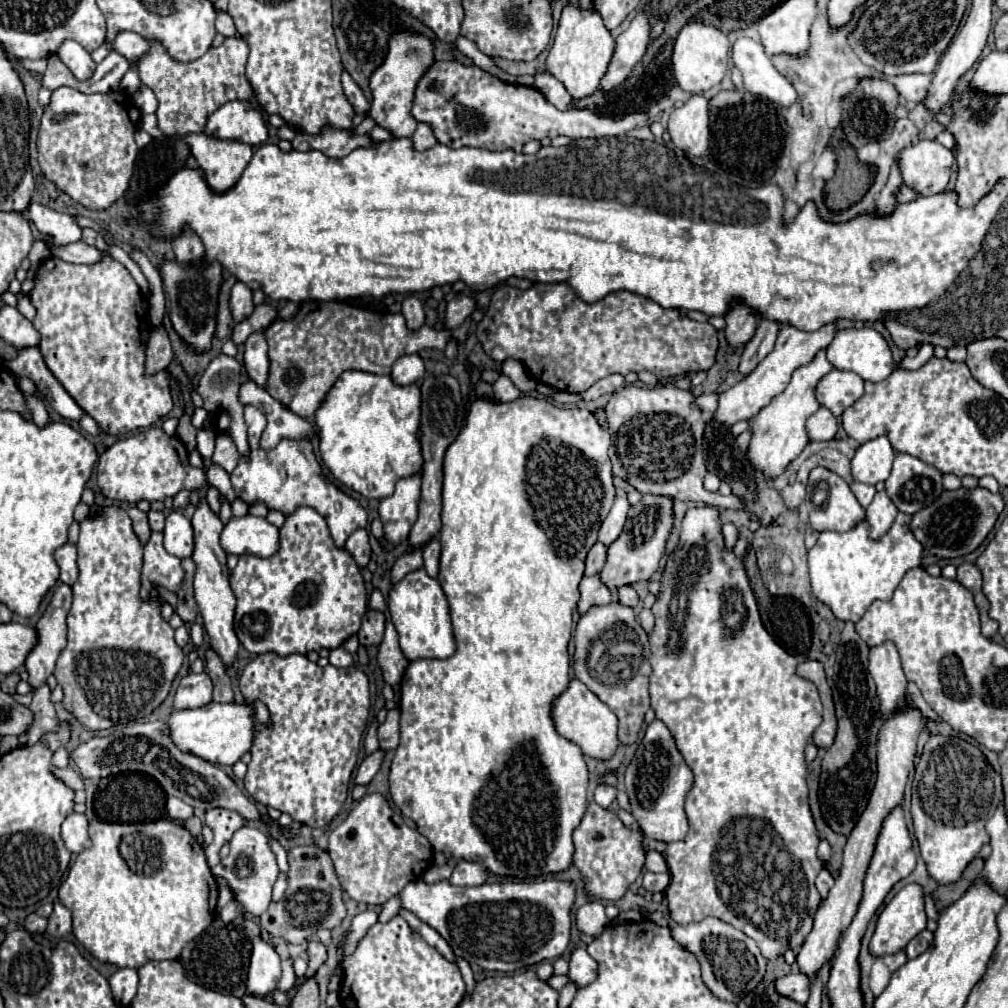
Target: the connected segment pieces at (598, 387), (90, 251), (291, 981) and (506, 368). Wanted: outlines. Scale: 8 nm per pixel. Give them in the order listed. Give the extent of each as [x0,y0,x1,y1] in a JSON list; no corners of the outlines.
[[583,374,625,400],[45,238,103,264],[279,960,295,992],[501,358,537,394]]

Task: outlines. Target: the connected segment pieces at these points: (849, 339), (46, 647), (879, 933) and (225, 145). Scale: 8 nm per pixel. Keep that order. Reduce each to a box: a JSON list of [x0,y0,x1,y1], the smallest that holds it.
[[827,328,895,382],[25,584,71,690],[869,884,927,958],[183,134,253,194]]

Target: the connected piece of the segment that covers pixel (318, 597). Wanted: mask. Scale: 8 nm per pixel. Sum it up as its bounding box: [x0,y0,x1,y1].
[231,506,367,656]

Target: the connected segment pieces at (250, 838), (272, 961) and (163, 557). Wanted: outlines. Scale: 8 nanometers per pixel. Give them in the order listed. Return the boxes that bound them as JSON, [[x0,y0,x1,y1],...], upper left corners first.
[[213,826,279,916],[247,938,281,996],[141,532,183,598]]

